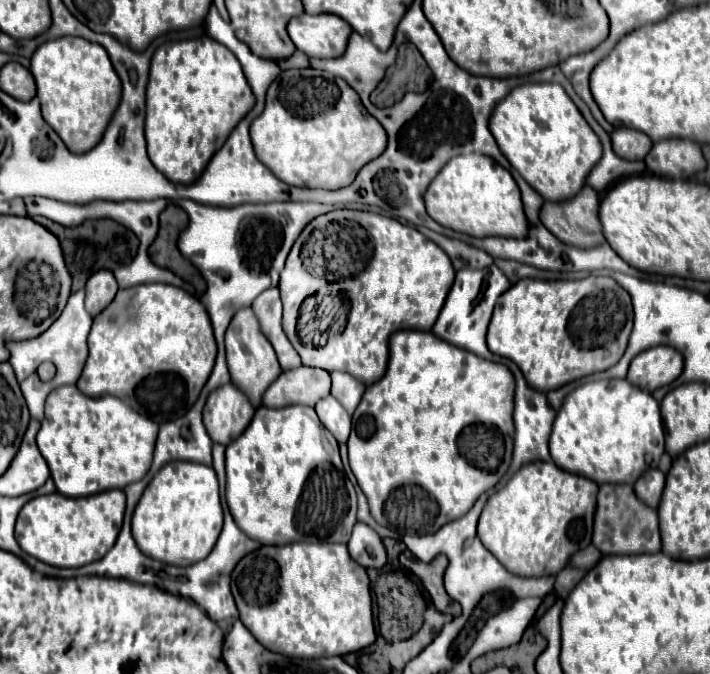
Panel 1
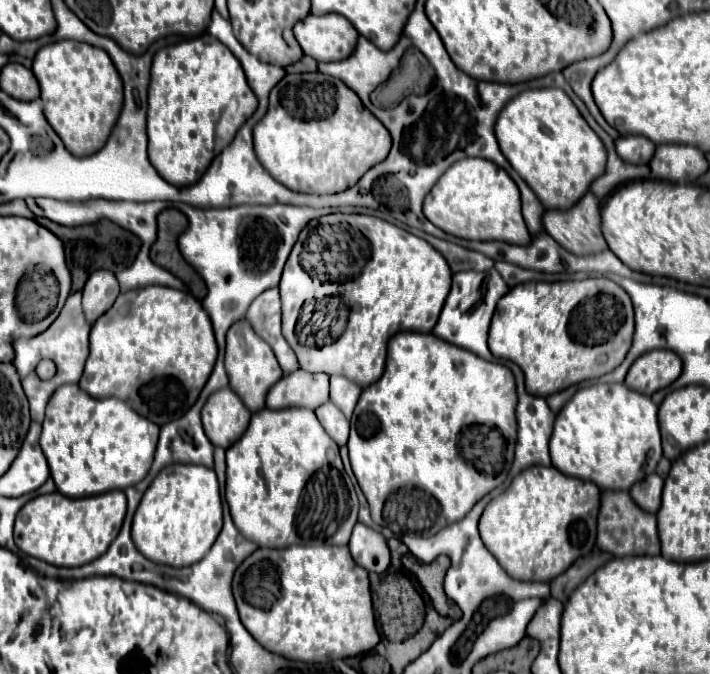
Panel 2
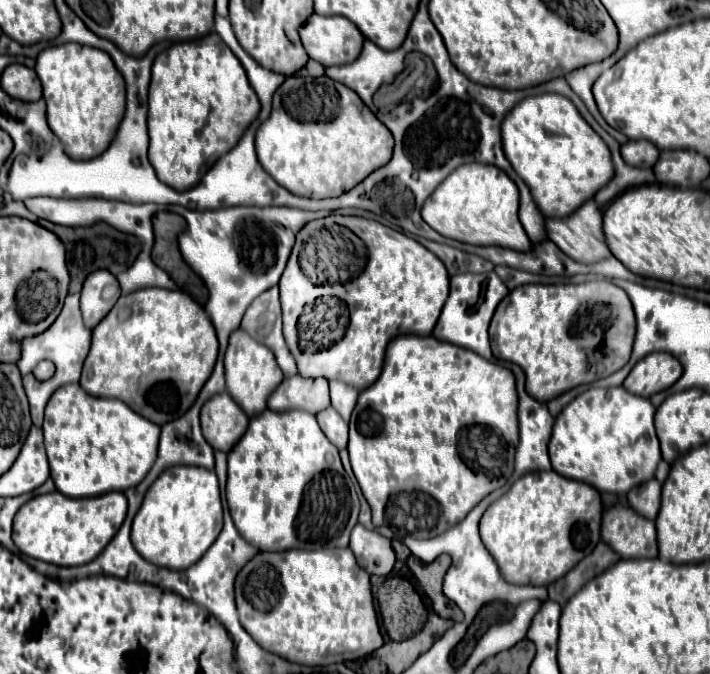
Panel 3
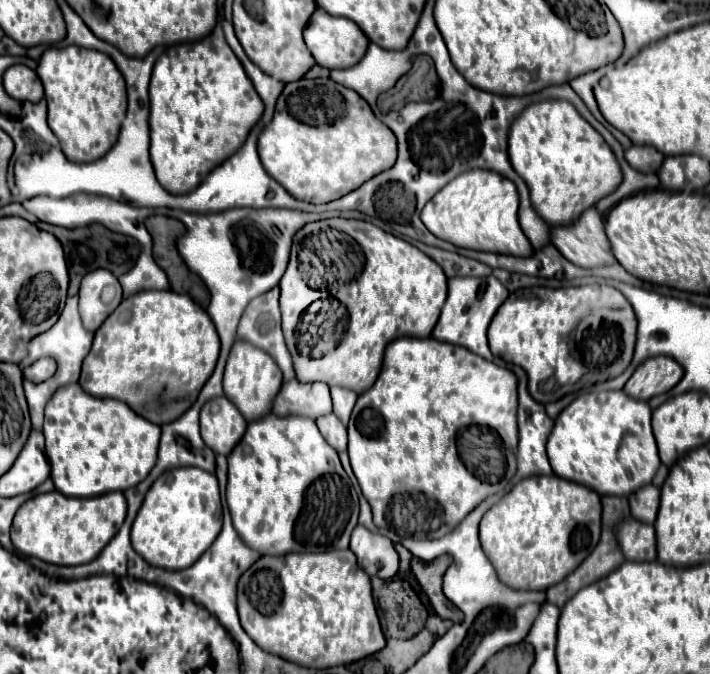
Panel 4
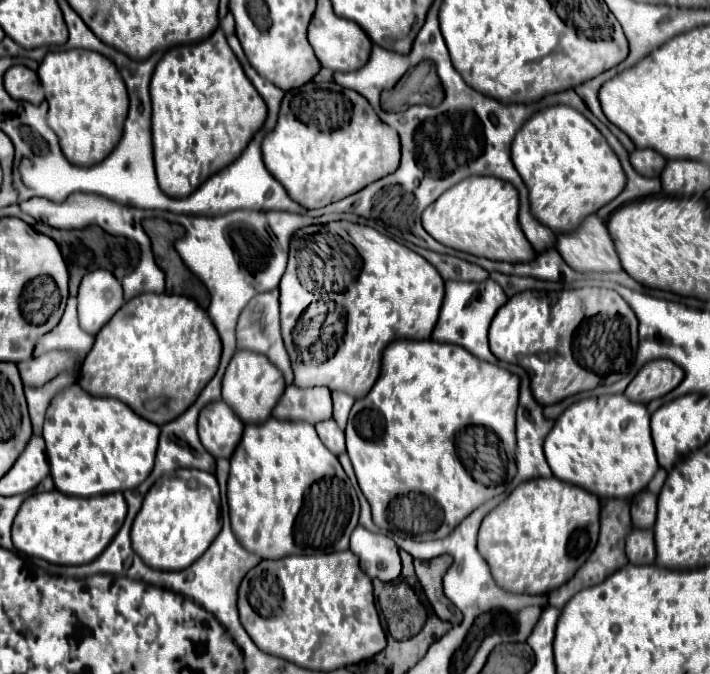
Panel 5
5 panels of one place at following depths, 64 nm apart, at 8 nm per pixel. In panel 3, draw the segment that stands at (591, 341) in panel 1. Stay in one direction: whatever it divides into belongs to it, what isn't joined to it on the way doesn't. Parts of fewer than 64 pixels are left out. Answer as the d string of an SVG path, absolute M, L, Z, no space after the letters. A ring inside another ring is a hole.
M610 280L582 284L524 284L496 308L490 324L490 346L496 358L518 364L526 374L532 398L548 402L562 392L590 384L620 370L632 352L636 334L628 294Z

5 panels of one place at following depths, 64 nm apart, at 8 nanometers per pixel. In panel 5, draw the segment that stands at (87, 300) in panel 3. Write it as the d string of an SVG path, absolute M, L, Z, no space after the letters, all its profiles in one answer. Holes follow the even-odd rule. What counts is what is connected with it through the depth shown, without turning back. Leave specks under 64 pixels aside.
M108 270L88 272L80 282L78 318L82 330L98 334L104 322L122 306L122 286Z

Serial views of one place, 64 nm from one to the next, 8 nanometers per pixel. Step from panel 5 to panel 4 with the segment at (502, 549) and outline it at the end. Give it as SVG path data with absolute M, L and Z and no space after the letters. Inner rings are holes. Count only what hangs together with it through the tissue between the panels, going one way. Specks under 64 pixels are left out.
M556 474L520 480L480 522L480 542L498 578L516 590L548 590L564 580L596 548L602 534L600 496Z

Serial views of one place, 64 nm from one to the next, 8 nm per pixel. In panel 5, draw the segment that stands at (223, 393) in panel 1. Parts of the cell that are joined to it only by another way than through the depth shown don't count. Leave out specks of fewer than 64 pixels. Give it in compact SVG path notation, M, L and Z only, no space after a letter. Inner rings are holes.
M224 400L210 402L200 410L198 434L204 448L214 458L230 458L242 438L242 432L244 432L242 420Z

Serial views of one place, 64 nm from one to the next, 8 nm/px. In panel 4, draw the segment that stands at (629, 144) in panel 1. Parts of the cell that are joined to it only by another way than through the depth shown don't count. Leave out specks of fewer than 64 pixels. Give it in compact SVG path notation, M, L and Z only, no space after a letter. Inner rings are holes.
M636 144L630 146L624 156L630 162L630 166L640 172L656 172L660 162L664 160L664 154L658 152L654 146L636 146Z

